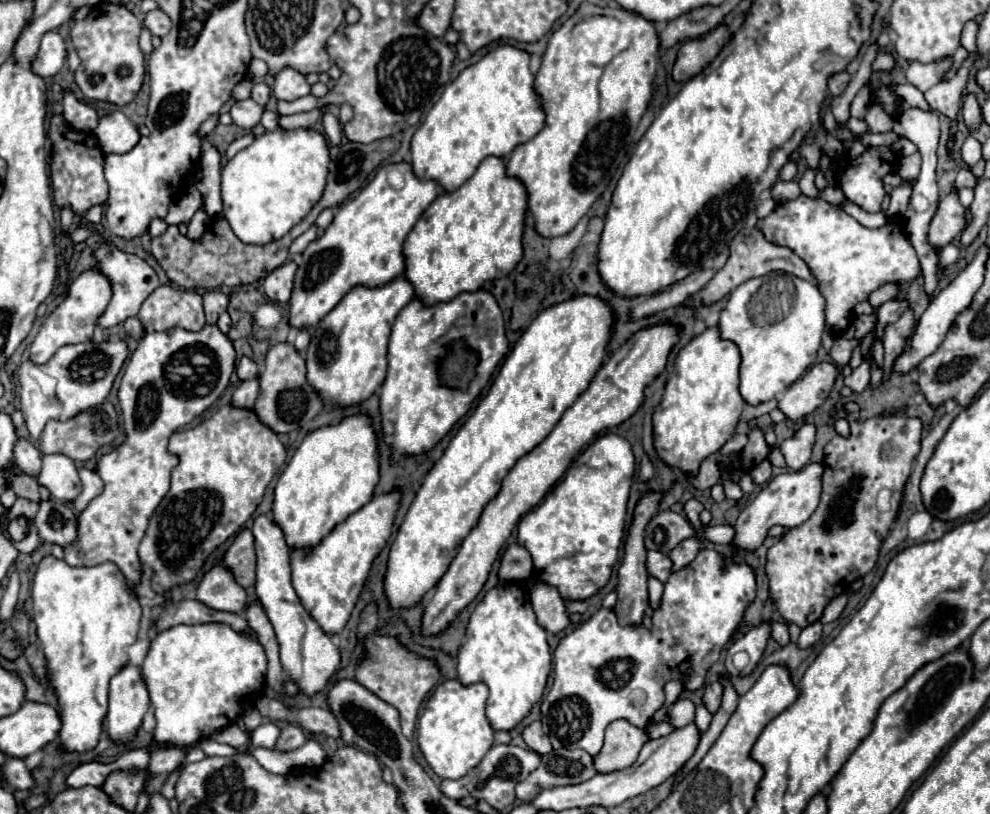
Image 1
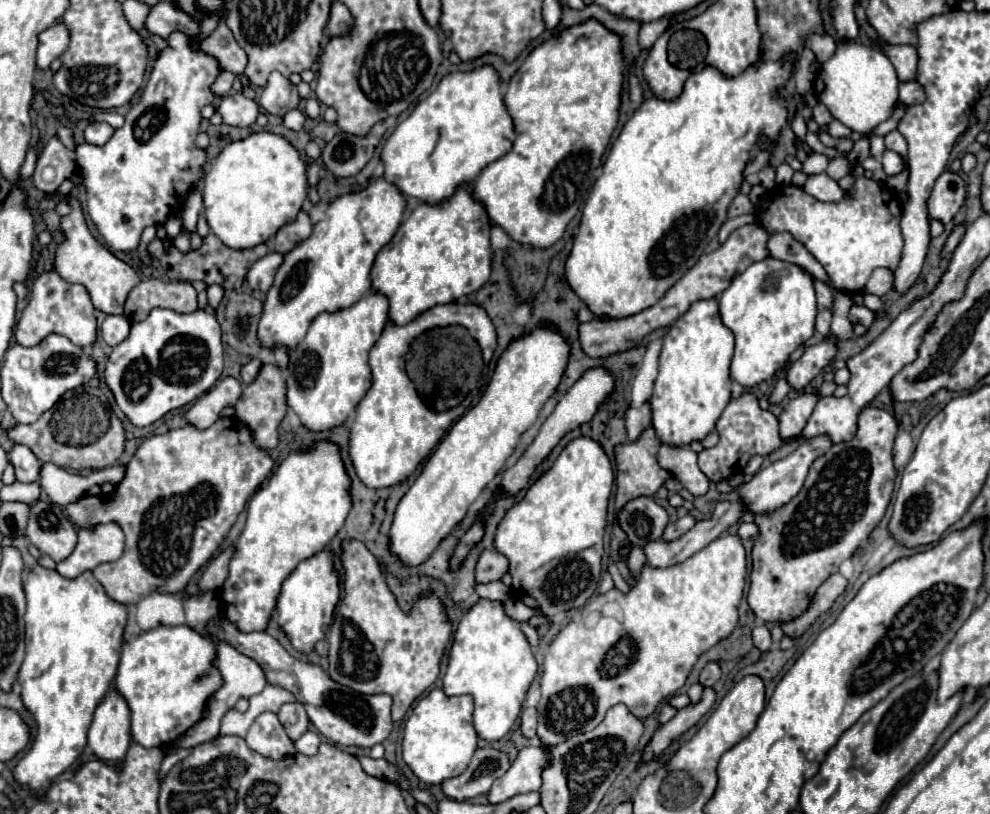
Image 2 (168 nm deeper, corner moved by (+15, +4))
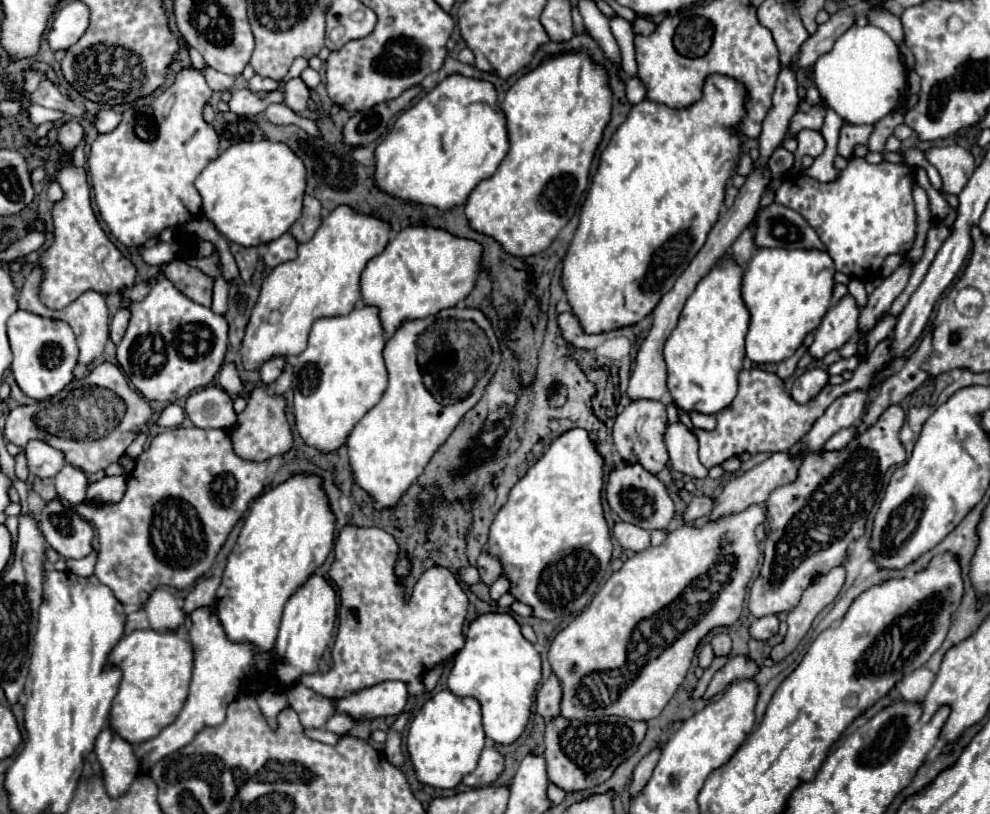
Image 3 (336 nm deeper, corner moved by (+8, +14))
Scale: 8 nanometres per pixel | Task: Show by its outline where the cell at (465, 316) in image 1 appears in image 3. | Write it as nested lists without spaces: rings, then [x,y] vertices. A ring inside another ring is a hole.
[[[449,308],[439,312],[437,316],[425,318],[425,320],[409,320],[405,322],[393,338],[387,340],[383,356],[389,372],[389,386],[377,406],[373,406],[363,420],[355,426],[347,440],[347,454],[351,462],[351,472],[355,484],[365,490],[373,502],[375,510],[393,508],[399,504],[401,496],[409,490],[409,486],[421,476],[423,468],[435,454],[435,450],[447,440],[447,436],[455,430],[455,426],[461,422],[461,418],[479,402],[483,396],[486,385],[494,376],[497,366],[495,360],[487,368],[485,376],[479,380],[479,388],[473,388],[465,400],[459,400],[455,404],[443,406],[437,404],[437,400],[427,392],[423,386],[423,378],[419,374],[417,366],[417,336],[435,320],[435,318],[459,318],[459,320],[473,320],[489,338],[491,346],[499,352],[497,338],[491,330],[489,320],[473,308]]]

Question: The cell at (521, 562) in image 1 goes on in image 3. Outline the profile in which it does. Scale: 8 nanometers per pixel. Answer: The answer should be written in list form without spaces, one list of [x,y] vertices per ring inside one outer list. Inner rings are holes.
[[[481,552],[479,560],[477,560],[477,570],[479,570],[481,582],[487,586],[491,586],[503,574],[501,562],[497,558],[493,558],[489,552]]]

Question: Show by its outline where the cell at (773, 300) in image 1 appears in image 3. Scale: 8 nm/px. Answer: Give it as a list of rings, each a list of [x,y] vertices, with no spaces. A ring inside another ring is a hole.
[[[761,248],[745,268],[743,300],[751,312],[745,338],[747,356],[755,364],[781,362],[797,352],[805,336],[821,324],[833,296],[835,264],[825,250]]]

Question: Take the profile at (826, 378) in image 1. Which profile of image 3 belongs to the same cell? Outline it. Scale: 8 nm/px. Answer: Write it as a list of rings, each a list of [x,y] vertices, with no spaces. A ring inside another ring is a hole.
[[[845,294],[835,306],[827,310],[819,328],[815,330],[815,340],[809,346],[813,358],[823,358],[827,352],[841,348],[857,332],[859,306],[851,294]]]

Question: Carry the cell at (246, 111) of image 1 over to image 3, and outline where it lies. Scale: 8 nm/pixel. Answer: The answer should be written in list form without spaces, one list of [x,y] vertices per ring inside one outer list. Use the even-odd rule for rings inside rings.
[[[283,88],[269,92],[267,98],[259,98],[251,90],[237,90],[229,100],[229,110],[239,116],[255,116],[263,112],[271,102],[283,102]]]

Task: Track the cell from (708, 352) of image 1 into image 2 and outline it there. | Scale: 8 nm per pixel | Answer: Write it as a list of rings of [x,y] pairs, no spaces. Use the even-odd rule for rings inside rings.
[[[700,300],[678,318],[660,352],[658,378],[652,406],[652,426],[662,444],[690,446],[694,440],[704,440],[716,426],[720,414],[730,402],[730,360],[734,352],[734,336],[722,324],[716,300]]]

